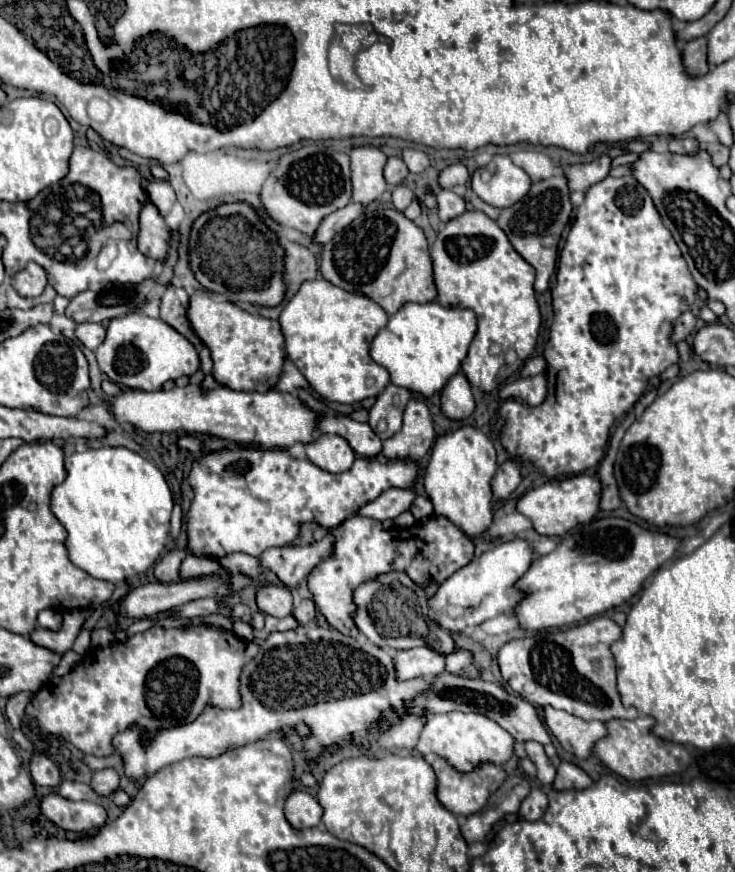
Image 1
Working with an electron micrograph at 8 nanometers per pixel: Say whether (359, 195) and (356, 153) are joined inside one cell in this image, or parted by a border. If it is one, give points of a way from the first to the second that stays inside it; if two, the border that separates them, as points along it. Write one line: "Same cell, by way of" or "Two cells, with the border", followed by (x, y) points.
Same cell, by way of (358, 174)

